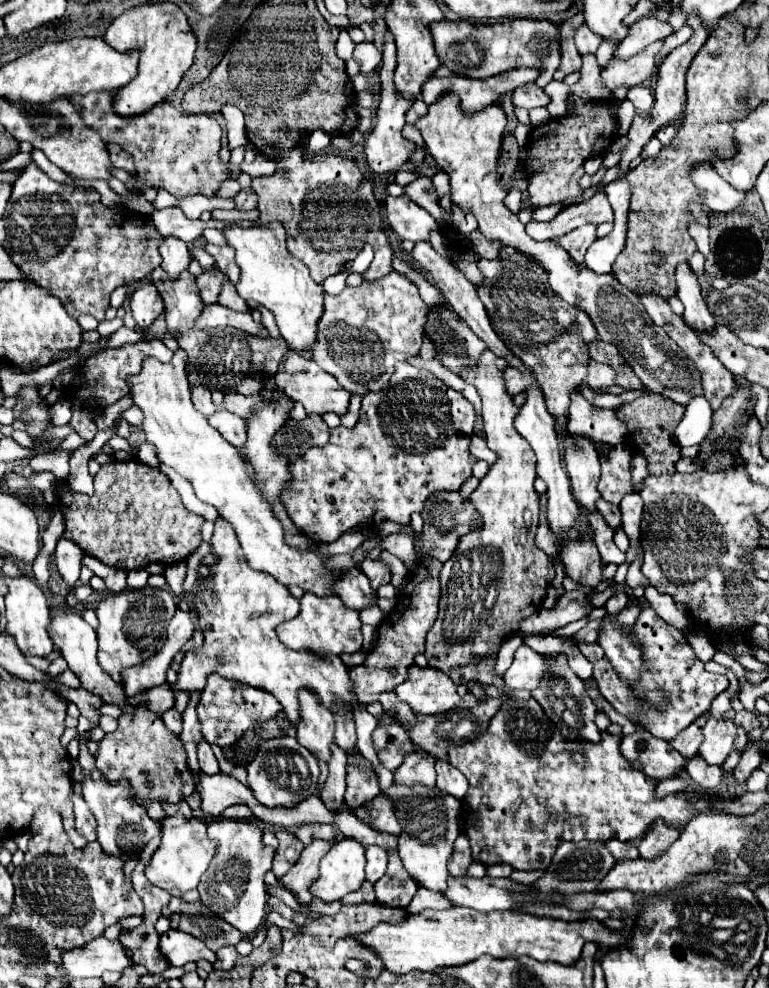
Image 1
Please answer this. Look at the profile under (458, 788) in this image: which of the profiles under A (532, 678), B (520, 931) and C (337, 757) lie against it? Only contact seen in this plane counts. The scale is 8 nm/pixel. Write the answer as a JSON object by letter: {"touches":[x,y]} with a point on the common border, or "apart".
{"A":"apart","B":"apart","C":"apart"}

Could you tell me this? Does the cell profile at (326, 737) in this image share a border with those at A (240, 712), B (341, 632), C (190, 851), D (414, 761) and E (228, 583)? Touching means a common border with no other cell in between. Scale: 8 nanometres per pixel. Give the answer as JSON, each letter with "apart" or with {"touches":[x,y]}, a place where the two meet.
{"A":"apart","B":"apart","C":"apart","D":"apart","E":{"touches":[318,699]}}

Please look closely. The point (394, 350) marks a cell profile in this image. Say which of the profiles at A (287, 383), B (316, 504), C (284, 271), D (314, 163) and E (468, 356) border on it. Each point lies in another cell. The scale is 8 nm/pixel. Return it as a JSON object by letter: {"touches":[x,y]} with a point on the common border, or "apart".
{"A":{"touches":[333,376]},"B":{"touches":[389,379]},"C":{"touches":[317,321]},"D":{"touches":[379,278]},"E":{"touches":[426,321]}}

